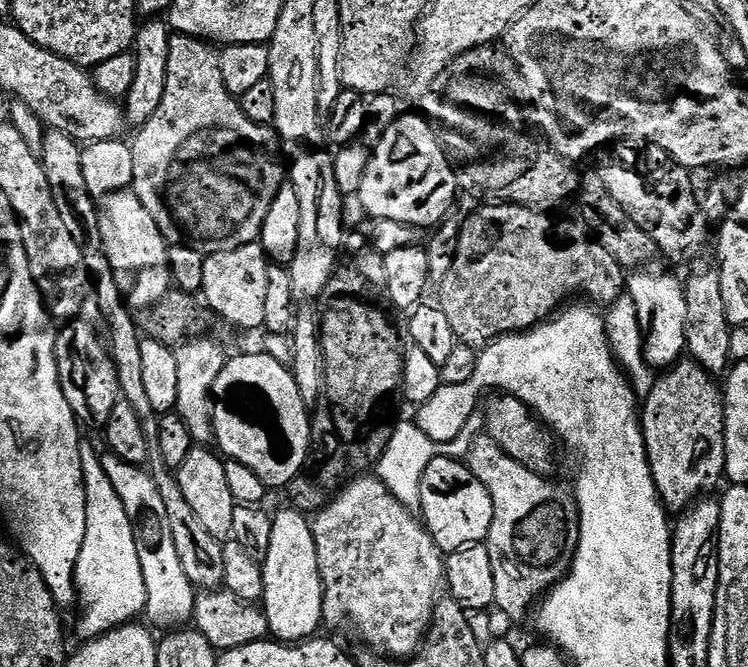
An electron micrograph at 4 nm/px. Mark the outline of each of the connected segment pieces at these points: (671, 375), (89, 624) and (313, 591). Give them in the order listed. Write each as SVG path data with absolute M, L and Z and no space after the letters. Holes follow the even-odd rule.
M691 358L681 359L663 374L655 377L647 396L642 400L642 431L648 455L648 465L654 478L654 486L669 513L679 514L697 500L707 497L720 480L725 479L724 459L724 393L721 385L716 385L711 373Z
M88 446L81 447L80 461L88 505L86 534L76 563L76 591L78 605L84 611L80 616L80 632L84 638L95 638L120 627L121 624L135 621L143 613L147 598L142 566L139 565L137 529L127 516L110 478L104 473L98 453Z
M291 506L272 516L268 553L262 561L264 599L269 633L280 642L303 642L322 628L324 587L320 581L318 556L309 517ZM276 635L276 636L275 636Z

